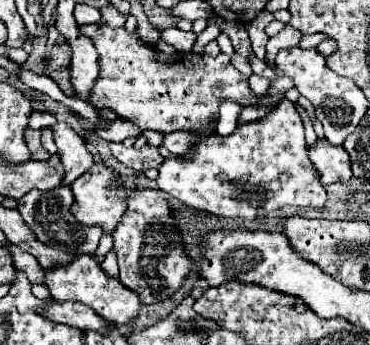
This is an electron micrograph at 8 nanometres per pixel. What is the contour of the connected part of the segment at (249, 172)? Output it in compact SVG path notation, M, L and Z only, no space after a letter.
M286 98L264 120L242 124L226 138L218 134L202 138L190 158L174 154L164 158L158 172L156 184L162 192L196 210L224 218L260 220L268 212L288 204L310 208L326 204L326 190L312 166L308 166L302 120Z

